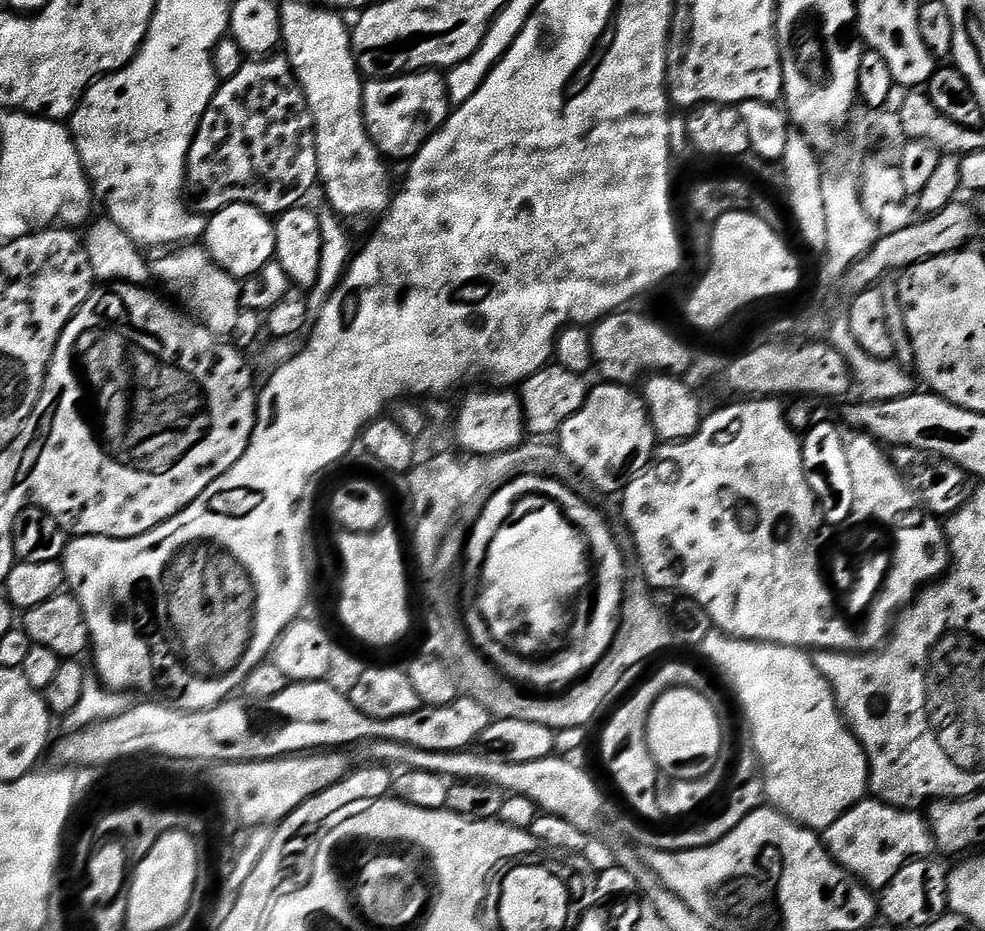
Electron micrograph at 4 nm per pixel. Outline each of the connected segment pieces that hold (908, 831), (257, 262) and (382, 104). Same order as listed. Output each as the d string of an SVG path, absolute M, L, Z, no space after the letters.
M875 798L858 801L838 822L823 829L825 848L837 864L870 890L882 890L906 866L910 860L919 860L933 855L934 841L928 821L919 811L895 808Z
M249 204L226 206L207 217L208 229L202 237L203 247L231 276L243 278L258 274L276 254L276 226L266 215Z
M429 70L409 72L407 76L369 79L362 94L362 110L366 130L380 155L389 161L411 161L429 136L433 136L448 120L450 105L445 73Z

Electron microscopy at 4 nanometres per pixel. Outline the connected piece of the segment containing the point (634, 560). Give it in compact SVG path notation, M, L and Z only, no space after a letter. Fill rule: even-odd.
M528 438L523 444L489 456L456 456L455 451L450 451L440 454L430 462L413 467L412 471L407 473L406 480L408 492L412 495L414 522L420 526L420 549L414 552L414 559L417 560L418 574L426 581L424 592L428 595L427 655L444 664L454 678L457 693L478 702L478 706L482 706L482 710L486 710L489 717L514 722L534 722L557 733L571 728L587 729L588 723L603 710L604 703L615 694L616 687L624 680L624 675L631 668L646 663L651 656L666 651L674 644L674 637L661 605L659 608L652 597L654 589L644 577L632 531L624 523L624 513L619 507L603 509L602 512L608 527L612 529L612 537L625 567L624 596L620 599L616 637L612 639L612 645L606 650L604 657L583 678L565 687L559 694L533 694L503 676L468 637L462 611L462 588L459 583L451 584L451 580L455 576L457 579L457 568L461 563L468 537L486 502L494 498L499 488L519 476L545 476L551 480L565 482L577 479L576 469L564 457L561 448L555 443L548 443L552 442ZM428 524L432 524L432 528L448 528L448 532L444 532L444 544L448 544L448 548L444 548L444 552L436 552L436 556L428 556ZM428 564L436 564L436 572L432 572Z

